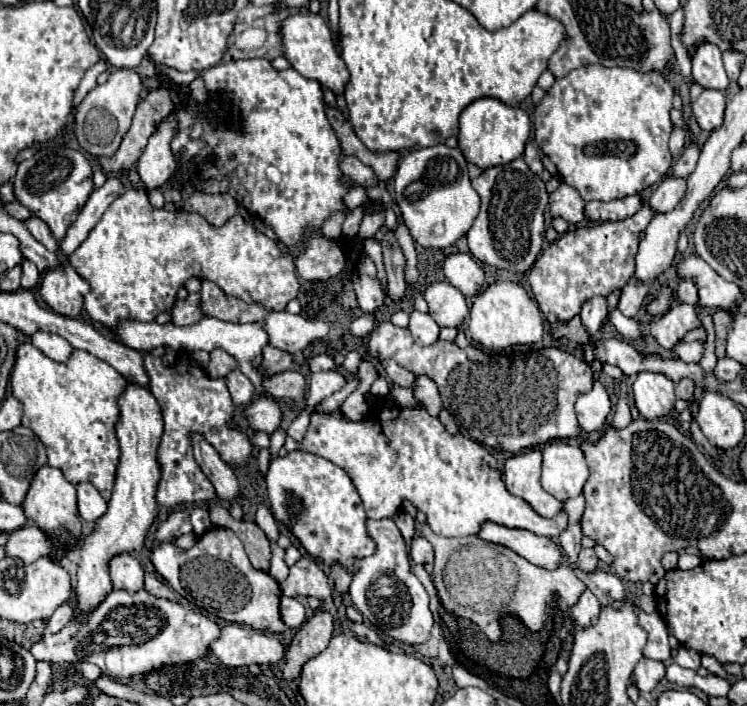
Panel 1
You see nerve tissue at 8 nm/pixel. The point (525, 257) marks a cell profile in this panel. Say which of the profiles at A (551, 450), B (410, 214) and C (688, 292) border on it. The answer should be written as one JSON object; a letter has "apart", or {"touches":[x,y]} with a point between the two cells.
{"A":"apart","B":{"touches":[479,206]},"C":"apart"}

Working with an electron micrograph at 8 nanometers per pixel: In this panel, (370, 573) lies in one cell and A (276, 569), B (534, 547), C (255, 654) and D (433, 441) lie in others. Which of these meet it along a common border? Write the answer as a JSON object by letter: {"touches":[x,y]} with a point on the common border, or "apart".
{"A":"apart","B":"apart","C":"apart","D":{"touches":[381,518]}}

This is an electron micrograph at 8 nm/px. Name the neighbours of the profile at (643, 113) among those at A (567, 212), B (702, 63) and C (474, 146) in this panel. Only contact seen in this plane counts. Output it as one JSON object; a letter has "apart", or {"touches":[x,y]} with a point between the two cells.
{"A":{"touches":[575,189]},"B":"apart","C":{"touches":[531,126]}}

